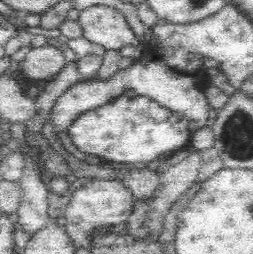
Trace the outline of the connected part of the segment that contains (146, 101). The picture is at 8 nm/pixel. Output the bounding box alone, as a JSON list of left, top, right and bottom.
[68,94,189,165]

